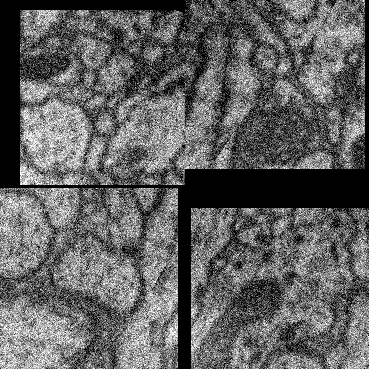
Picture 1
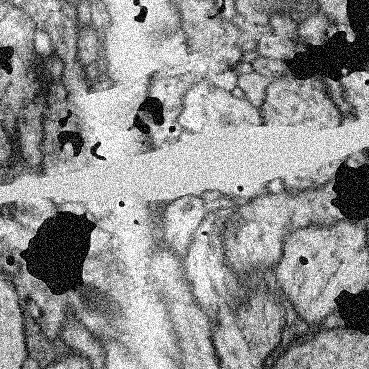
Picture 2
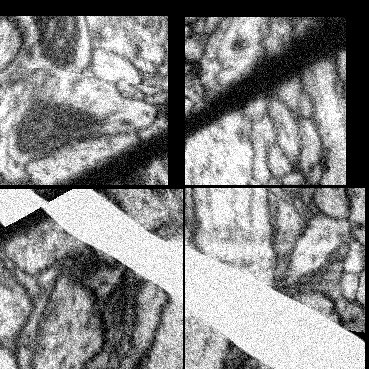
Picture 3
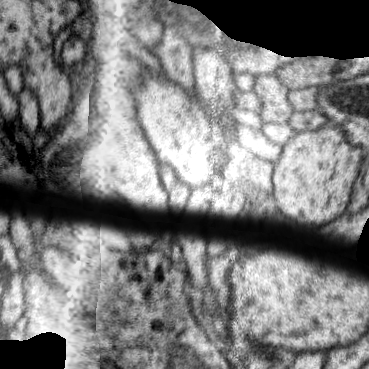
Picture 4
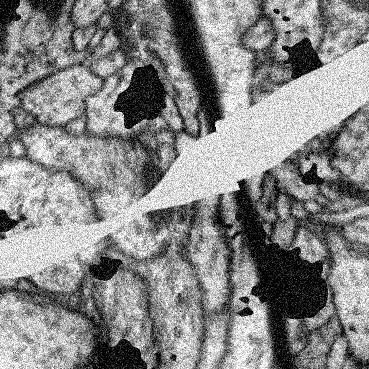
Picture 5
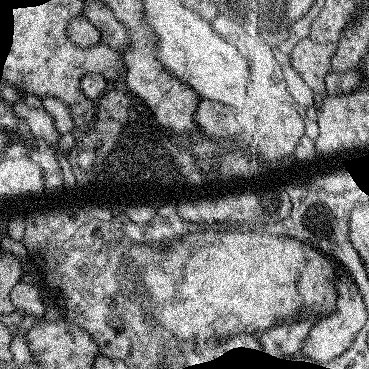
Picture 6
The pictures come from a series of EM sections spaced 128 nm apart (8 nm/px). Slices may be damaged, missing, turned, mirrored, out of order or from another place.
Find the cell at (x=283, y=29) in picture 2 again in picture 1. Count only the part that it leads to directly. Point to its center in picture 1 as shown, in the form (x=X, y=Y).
(x=95, y=53)

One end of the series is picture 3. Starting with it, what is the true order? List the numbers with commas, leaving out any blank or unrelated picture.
3, 5, 2, 1, 4, 6

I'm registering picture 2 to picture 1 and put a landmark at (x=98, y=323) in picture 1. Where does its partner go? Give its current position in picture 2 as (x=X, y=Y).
(x=251, y=366)

